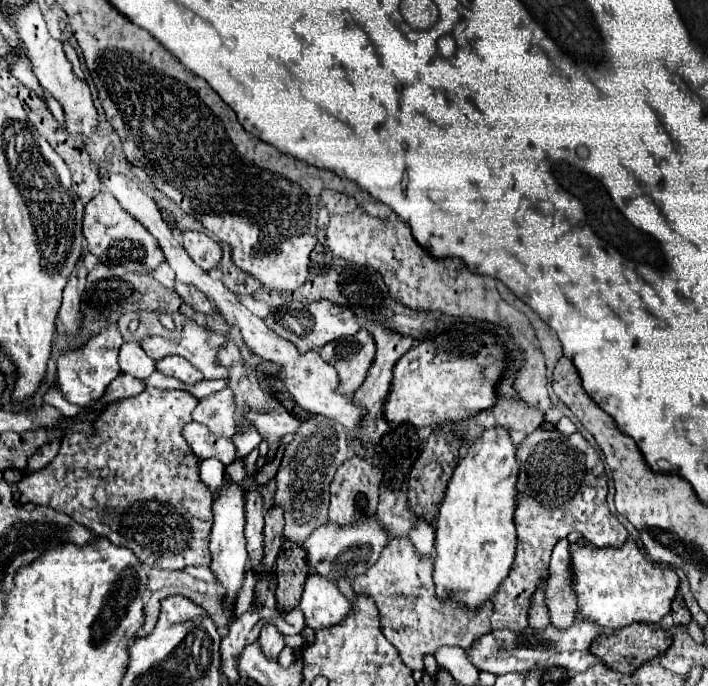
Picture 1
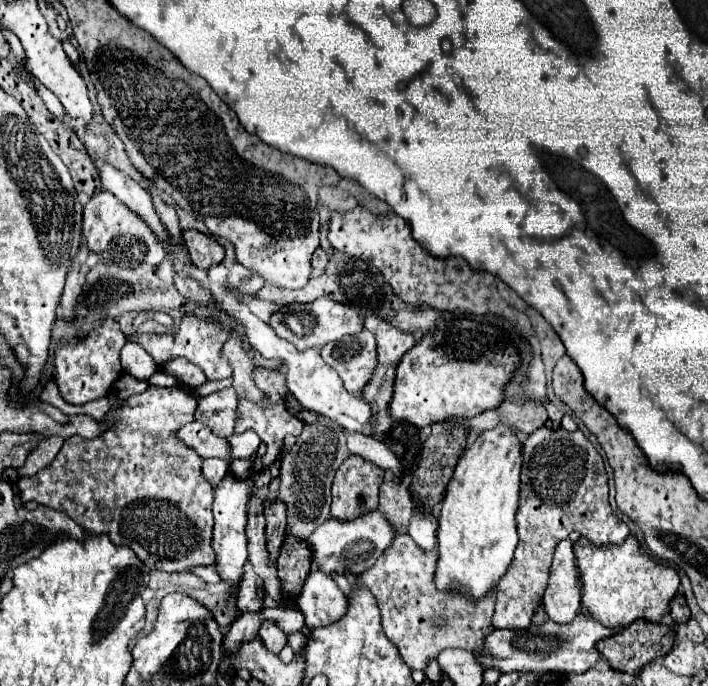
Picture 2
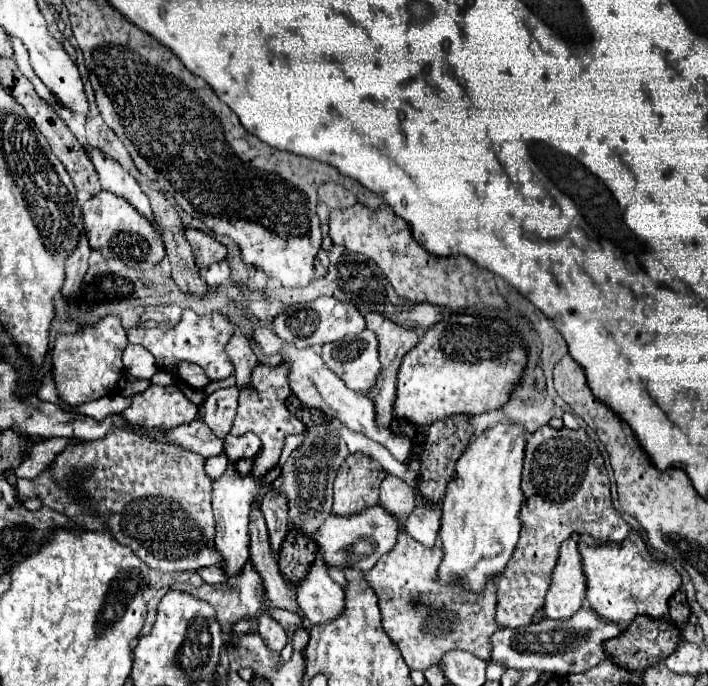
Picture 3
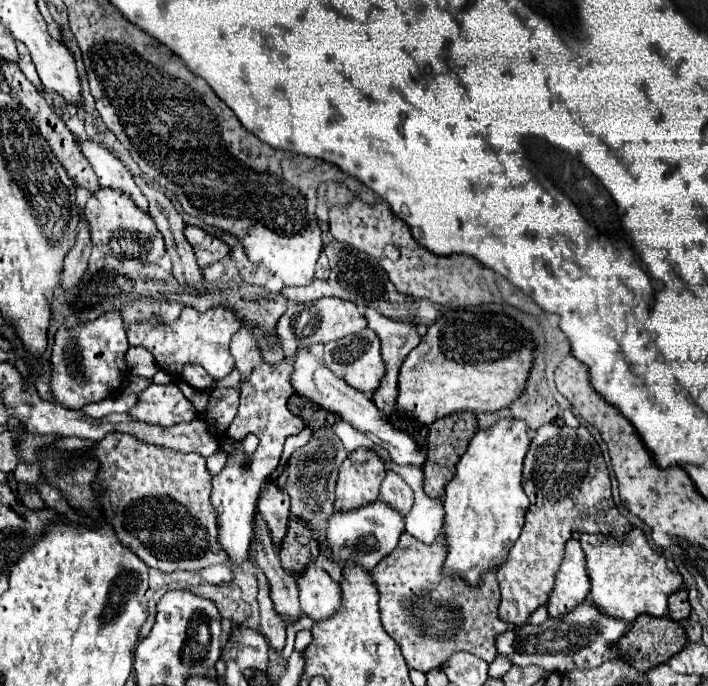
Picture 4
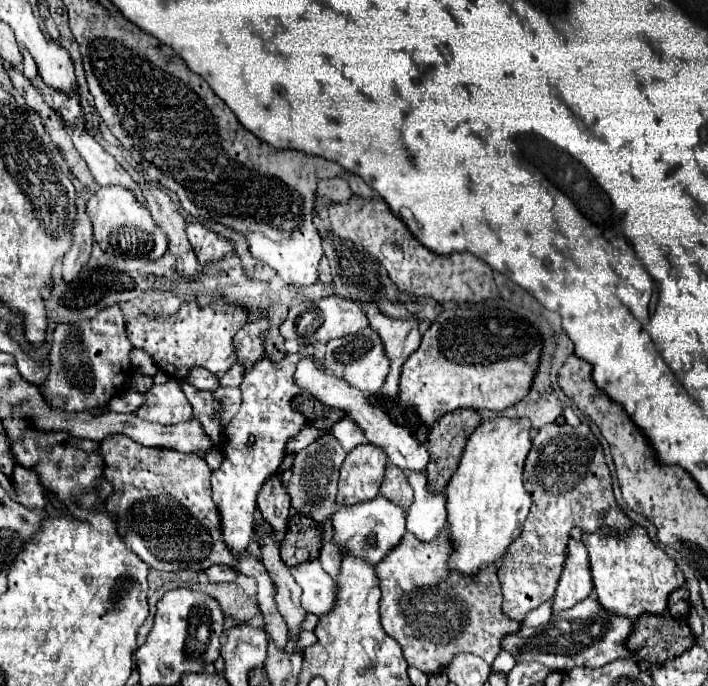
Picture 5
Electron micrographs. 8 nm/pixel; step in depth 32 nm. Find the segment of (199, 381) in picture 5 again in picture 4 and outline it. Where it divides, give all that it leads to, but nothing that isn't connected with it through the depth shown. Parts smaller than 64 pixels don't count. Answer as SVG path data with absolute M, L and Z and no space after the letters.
M194 364L188 366L188 368L184 368L184 376L182 378L184 378L184 382L192 384L198 390L212 390L214 384L216 384L216 380L204 368L194 366Z

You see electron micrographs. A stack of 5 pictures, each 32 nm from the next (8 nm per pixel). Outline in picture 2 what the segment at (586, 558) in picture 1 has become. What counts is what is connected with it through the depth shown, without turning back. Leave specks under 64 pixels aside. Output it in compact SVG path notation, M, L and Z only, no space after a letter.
M630 534L622 544L596 546L586 536L580 536L574 544L582 578L582 606L612 628L624 628L638 618L660 622L670 612L670 600L680 586L678 572L649 556L638 541Z

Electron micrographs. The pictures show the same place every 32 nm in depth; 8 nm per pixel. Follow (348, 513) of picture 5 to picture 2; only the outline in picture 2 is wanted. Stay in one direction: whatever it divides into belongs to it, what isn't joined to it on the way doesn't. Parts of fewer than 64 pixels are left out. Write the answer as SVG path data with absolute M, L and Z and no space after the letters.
M372 510L364 516L358 516L354 520L336 520L328 518L312 536L308 538L308 544L312 546L312 564L320 564L326 572L354 572L362 574L368 568L374 566L374 562L384 554L386 548L390 548L394 540L394 528L386 520L386 516L380 510Z

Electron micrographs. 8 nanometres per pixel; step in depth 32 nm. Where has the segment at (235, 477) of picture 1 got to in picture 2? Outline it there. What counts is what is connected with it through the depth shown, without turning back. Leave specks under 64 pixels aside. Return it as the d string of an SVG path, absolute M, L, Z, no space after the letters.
M235 459L229 464L229 472L239 480L247 479L252 469L253 463L249 459Z

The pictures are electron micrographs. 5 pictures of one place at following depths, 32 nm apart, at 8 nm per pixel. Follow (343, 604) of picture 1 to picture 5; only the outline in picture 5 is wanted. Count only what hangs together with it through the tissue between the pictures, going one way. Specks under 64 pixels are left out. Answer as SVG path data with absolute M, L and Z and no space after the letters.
M318 560L312 562L302 562L300 566L292 566L290 568L294 580L298 582L298 586L302 588L302 608L308 614L316 614L316 616L326 616L332 610L332 604L336 602L336 582L322 570Z

